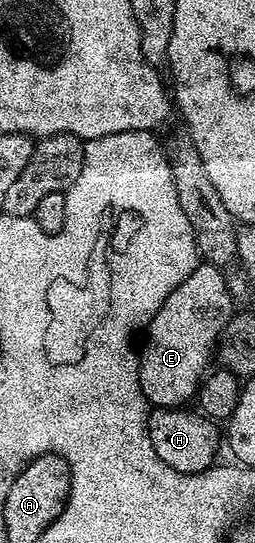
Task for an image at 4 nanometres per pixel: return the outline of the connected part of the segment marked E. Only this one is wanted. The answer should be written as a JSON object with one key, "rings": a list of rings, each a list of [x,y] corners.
{"rings":[[[198,263],[192,274],[170,294],[167,302],[159,306],[155,318],[151,318],[144,333],[145,345],[139,348],[139,382],[150,405],[179,408],[196,397],[197,386],[210,367],[209,356],[211,360],[221,332],[235,314],[233,296],[221,272],[224,271],[218,265]]]}

